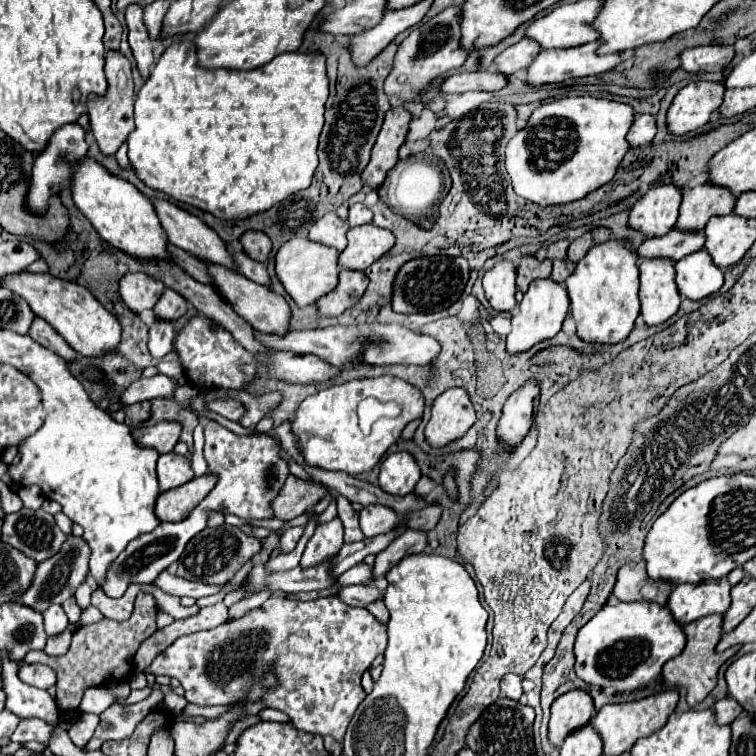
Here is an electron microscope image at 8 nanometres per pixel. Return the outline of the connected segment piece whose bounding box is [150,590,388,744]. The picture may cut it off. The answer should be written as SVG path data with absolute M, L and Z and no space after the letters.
M282 590L272 592L260 608L238 620L178 638L154 658L150 672L178 678L188 702L214 706L246 700L252 686L264 678L262 674L274 670L278 682L266 690L260 702L284 712L298 730L332 736L344 744L346 728L358 704L366 698L360 678L374 658L386 650L386 624L366 608L352 608L336 596L310 602L290 600L288 596Z

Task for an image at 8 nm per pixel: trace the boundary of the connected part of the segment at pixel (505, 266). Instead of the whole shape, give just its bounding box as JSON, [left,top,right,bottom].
[482,258,516,310]

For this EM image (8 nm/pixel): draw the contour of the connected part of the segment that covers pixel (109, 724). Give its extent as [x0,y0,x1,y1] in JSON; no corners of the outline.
[84,688,162,750]

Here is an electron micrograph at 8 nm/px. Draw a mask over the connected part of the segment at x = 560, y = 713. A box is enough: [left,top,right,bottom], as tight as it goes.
[548,690,596,746]

